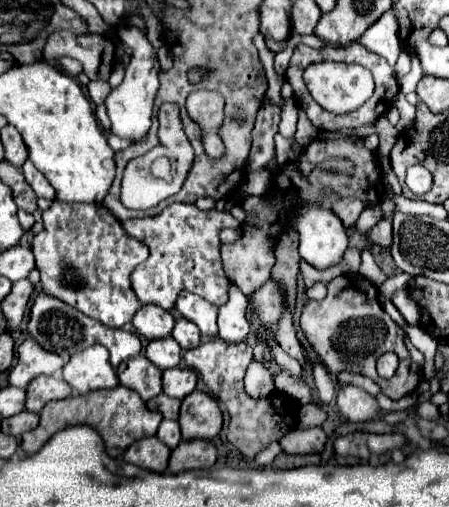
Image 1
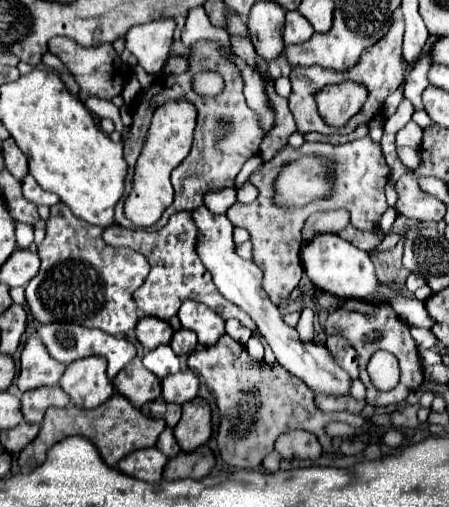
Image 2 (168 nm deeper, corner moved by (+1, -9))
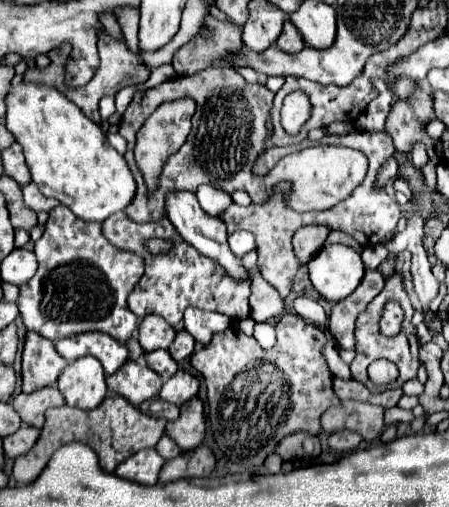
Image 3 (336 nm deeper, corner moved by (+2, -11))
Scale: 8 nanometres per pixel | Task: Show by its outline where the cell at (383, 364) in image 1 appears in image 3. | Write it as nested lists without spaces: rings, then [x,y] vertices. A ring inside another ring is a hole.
[[[379,359],[369,365],[369,379],[375,385],[385,385],[397,379],[397,367],[385,359]]]

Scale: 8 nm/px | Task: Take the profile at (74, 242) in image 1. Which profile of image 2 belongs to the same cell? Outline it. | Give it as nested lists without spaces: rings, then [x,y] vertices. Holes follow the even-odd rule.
[[[64,203],[50,207],[46,237],[38,245],[42,259],[38,275],[26,287],[30,311],[38,323],[66,321],[100,329],[108,335],[126,335],[138,323],[132,293],[144,283],[150,265],[134,249],[116,249],[104,243],[102,227],[86,225]]]

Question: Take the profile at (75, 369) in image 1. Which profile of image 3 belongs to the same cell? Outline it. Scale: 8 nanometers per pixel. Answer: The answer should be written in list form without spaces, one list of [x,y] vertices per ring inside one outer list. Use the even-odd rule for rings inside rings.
[[[81,357],[59,375],[59,391],[69,407],[93,409],[107,397],[105,373],[97,359]]]

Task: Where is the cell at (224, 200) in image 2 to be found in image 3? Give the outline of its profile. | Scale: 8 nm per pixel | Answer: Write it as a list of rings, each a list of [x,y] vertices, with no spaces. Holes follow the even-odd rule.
[[[201,185],[197,189],[197,199],[199,199],[203,211],[209,213],[209,215],[213,215],[213,217],[219,215],[221,211],[225,211],[229,207],[229,203],[231,203],[229,193],[219,191],[219,189],[211,187],[211,185]]]

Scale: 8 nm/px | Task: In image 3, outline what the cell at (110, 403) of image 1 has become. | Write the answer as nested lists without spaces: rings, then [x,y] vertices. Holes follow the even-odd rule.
[[[109,395],[103,399],[103,403],[95,409],[75,409],[75,407],[59,407],[59,409],[49,409],[47,411],[47,423],[41,429],[41,435],[37,439],[37,443],[33,445],[33,451],[21,455],[19,459],[15,459],[13,465],[13,477],[17,483],[33,483],[43,467],[47,465],[47,461],[51,459],[51,455],[65,443],[71,441],[79,441],[85,443],[89,447],[93,447],[93,451],[99,457],[101,469],[107,473],[113,473],[115,467],[125,461],[129,455],[147,449],[147,447],[155,447],[157,441],[161,439],[161,435],[165,433],[165,423],[167,419],[155,419],[149,417],[145,413],[141,413],[137,407],[133,407],[127,399],[123,399],[121,395]]]

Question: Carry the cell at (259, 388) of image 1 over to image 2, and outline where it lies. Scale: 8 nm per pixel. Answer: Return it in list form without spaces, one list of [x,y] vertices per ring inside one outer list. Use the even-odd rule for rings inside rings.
[[[254,335],[254,337],[246,343],[246,349],[248,349],[250,359],[252,359],[254,363],[262,365],[262,361],[264,361],[264,343],[262,343],[262,339]]]

